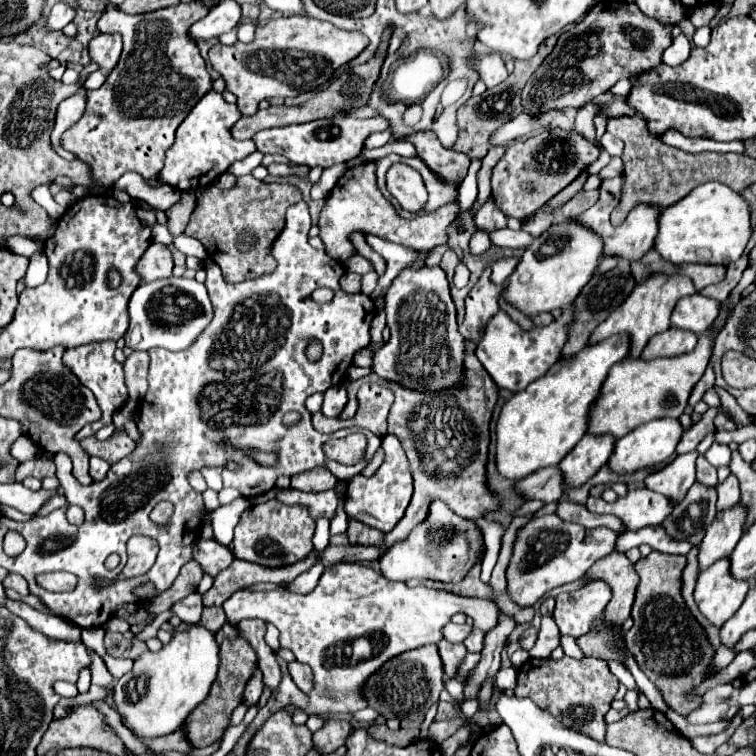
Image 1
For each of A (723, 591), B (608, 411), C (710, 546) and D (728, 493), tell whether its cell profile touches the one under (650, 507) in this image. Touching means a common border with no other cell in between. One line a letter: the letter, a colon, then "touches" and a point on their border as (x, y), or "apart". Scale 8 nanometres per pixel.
A: apart
B: apart
C: apart
D: apart

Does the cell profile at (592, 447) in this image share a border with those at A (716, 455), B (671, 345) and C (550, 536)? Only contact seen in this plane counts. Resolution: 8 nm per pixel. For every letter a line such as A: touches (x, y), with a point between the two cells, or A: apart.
A: apart
B: apart
C: apart

